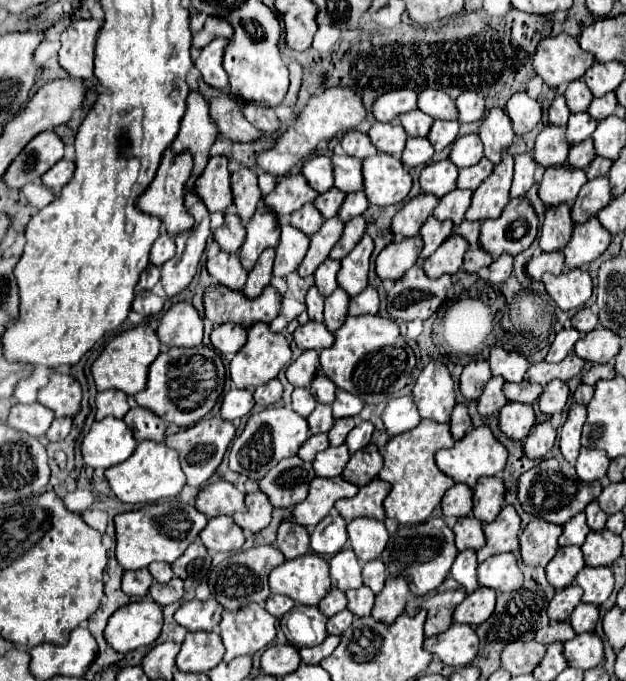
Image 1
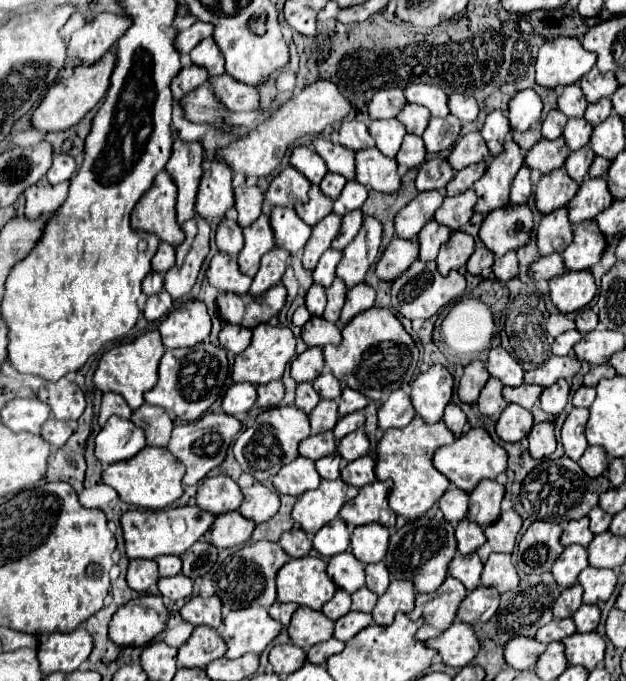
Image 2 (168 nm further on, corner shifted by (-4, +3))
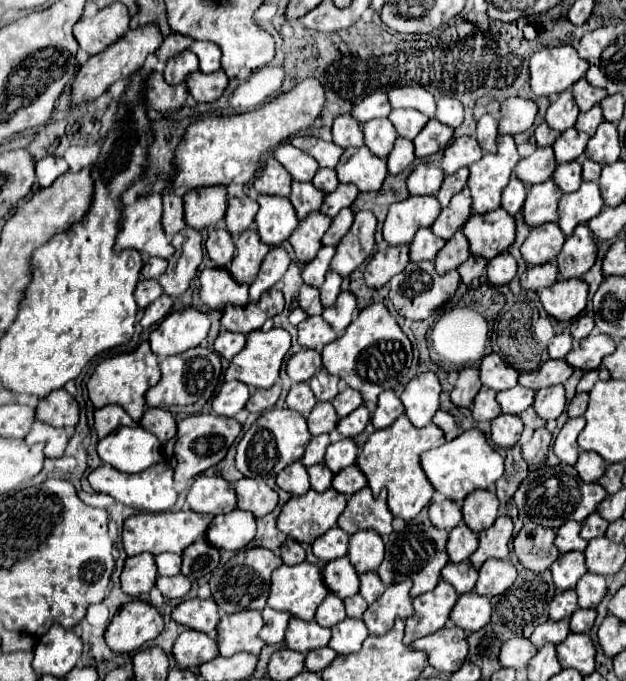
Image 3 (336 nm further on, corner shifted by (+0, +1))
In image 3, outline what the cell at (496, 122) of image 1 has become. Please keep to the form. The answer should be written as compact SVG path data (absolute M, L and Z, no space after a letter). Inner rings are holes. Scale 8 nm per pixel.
M485 114L477 124L477 142L483 148L483 152L495 152L497 150L497 132L499 120L491 114Z

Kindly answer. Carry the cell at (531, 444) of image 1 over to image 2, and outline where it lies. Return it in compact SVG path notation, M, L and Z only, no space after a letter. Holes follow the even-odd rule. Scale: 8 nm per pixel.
M539 422L533 426L529 434L529 454L533 458L547 458L555 452L557 440L551 422Z

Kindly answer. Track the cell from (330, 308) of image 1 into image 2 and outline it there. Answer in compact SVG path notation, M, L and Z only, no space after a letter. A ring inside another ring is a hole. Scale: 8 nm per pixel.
M335 278L333 284L327 288L327 308L323 314L325 320L331 320L331 322L339 320L339 312L345 304L345 294L347 294L347 286L343 284L343 280Z

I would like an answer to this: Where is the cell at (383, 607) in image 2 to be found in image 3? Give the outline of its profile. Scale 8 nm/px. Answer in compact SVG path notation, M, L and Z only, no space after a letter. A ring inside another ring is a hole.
M410 578L391 584L383 596L379 596L363 614L363 622L367 624L369 632L375 636L381 636L393 628L395 618L409 618L413 614L411 606L410 589L412 582Z

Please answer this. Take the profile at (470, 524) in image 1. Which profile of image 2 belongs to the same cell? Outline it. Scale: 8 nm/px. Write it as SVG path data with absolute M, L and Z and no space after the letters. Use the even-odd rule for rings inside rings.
M467 520L459 522L459 526L455 528L455 538L457 538L457 550L461 554L471 554L485 544L483 530L475 522L467 522Z

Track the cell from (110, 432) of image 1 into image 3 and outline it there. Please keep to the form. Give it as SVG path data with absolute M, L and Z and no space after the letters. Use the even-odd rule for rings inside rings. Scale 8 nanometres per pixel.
M121 426L97 442L97 454L121 472L141 472L163 458L163 446L141 426Z

